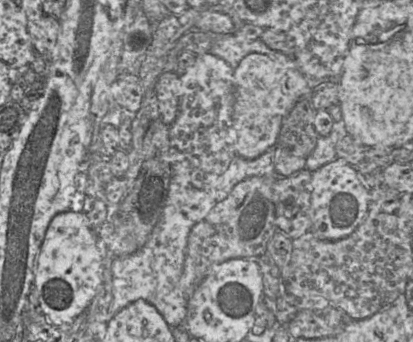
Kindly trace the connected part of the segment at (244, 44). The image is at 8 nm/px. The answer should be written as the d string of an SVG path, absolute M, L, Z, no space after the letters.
M228 34L212 35L212 46L209 52L223 59L235 69L248 54L260 53L269 57L272 49L267 47L260 39L249 40L238 38L236 34Z

